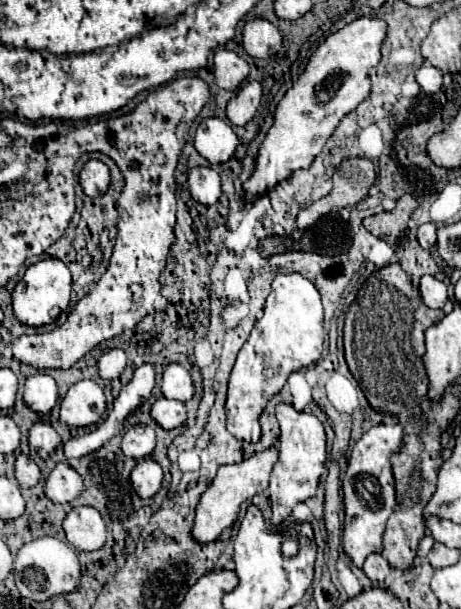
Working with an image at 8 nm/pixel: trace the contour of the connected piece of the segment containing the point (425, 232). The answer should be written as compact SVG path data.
M431 222L429 224L421 224L417 228L417 240L419 240L421 248L425 248L425 250L435 246L435 242L437 242L437 226L431 224Z

